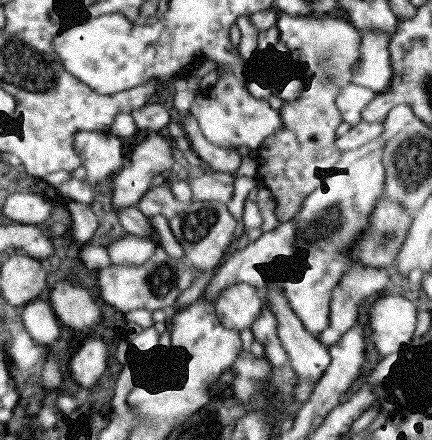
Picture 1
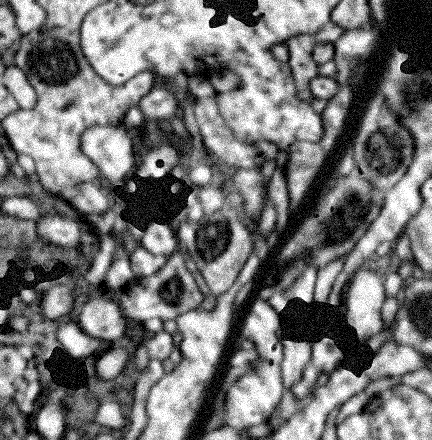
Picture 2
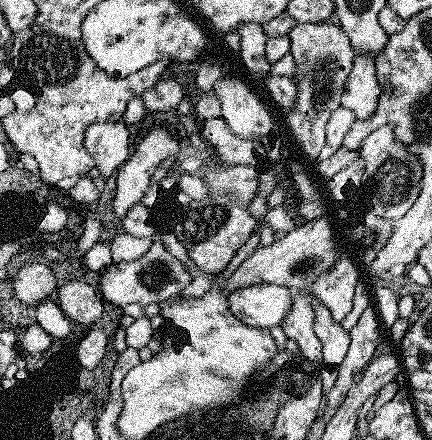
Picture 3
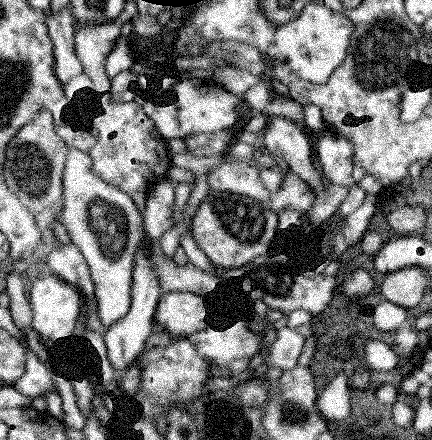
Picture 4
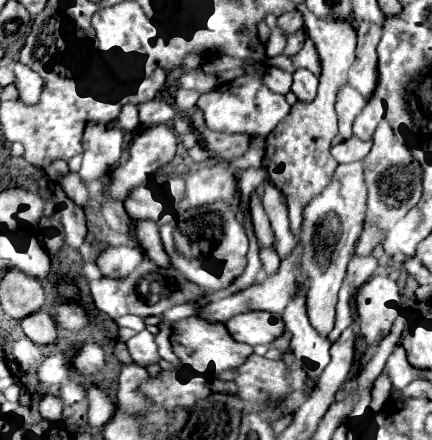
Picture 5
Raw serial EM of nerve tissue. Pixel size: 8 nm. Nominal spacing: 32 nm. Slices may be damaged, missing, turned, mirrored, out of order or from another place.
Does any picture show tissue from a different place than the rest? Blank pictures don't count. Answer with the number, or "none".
none

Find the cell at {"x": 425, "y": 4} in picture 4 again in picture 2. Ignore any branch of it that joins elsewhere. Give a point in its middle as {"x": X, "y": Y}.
{"x": 30, "y": 17}

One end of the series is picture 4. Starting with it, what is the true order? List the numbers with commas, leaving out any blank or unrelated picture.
4, 5, 1, 3, 2

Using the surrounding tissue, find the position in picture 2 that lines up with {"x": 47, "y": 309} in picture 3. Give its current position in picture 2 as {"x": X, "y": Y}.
{"x": 68, "y": 326}

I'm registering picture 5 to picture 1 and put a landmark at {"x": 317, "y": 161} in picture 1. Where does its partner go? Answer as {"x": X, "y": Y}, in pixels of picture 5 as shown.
{"x": 314, "y": 165}

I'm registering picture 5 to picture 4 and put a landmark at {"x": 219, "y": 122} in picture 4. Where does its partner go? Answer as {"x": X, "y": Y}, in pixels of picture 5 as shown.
{"x": 220, "y": 122}

